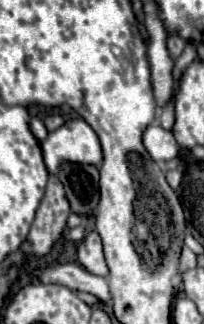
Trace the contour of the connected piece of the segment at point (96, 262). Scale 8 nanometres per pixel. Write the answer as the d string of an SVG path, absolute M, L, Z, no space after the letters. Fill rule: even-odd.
M90 230L86 238L80 242L78 262L86 266L86 270L90 270L92 274L102 274L104 278L108 276L108 266L106 266L104 252L102 252L102 240L96 230Z

